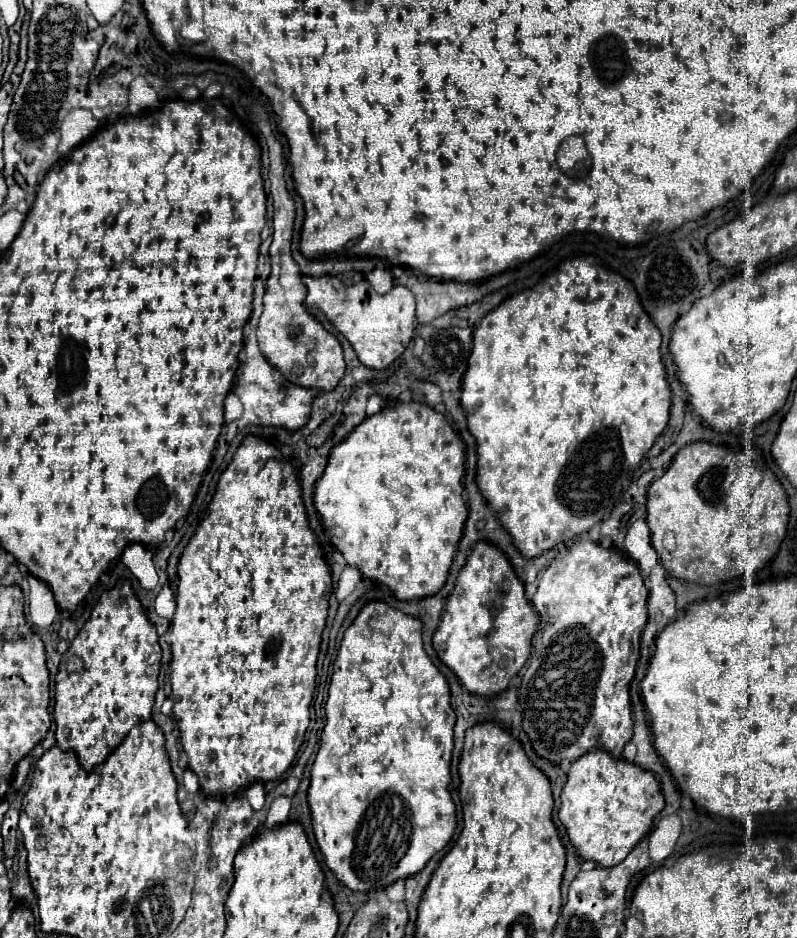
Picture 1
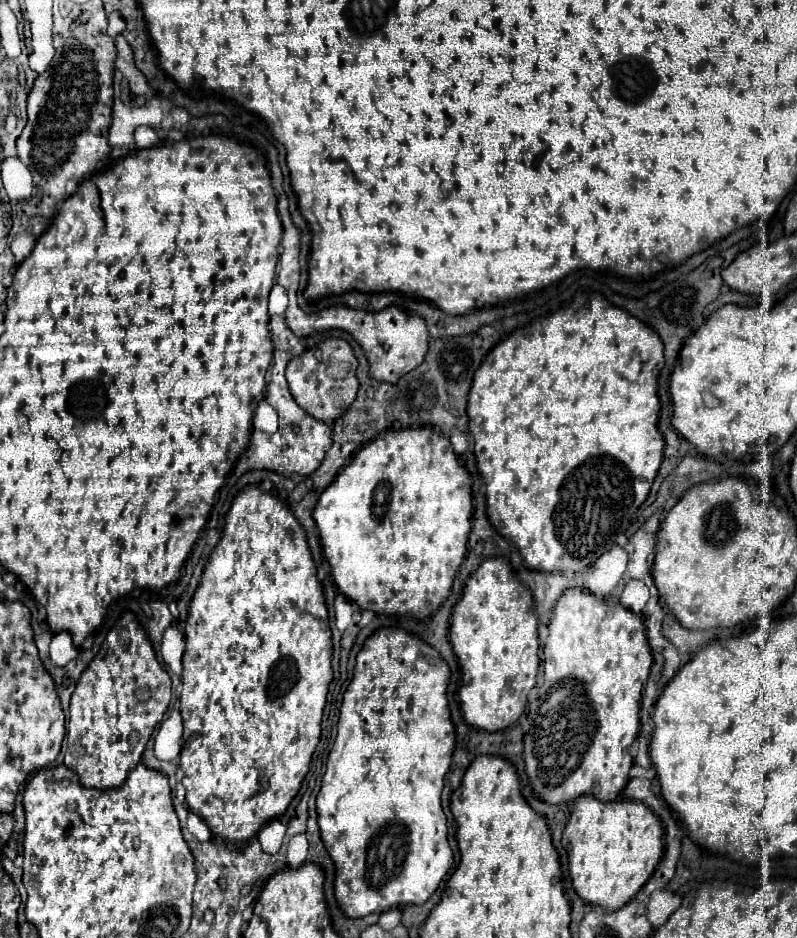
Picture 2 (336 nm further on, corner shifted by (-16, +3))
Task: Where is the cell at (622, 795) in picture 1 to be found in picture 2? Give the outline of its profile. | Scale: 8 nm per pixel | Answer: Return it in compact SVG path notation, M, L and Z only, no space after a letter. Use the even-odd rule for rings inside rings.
M592 795L576 799L562 835L574 891L584 903L602 911L618 911L644 887L662 857L662 823L640 801L602 803Z

